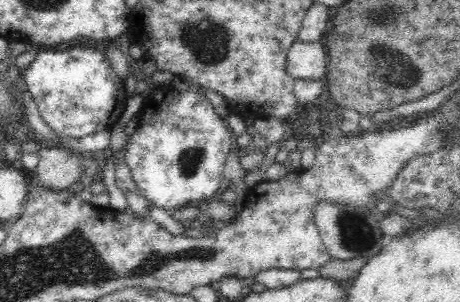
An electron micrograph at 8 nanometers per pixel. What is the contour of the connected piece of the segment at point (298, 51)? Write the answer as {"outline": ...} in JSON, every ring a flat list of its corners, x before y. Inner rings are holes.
{"outline":[[295,42,287,52,287,74,294,80,324,80,327,74,326,48,323,43]]}

